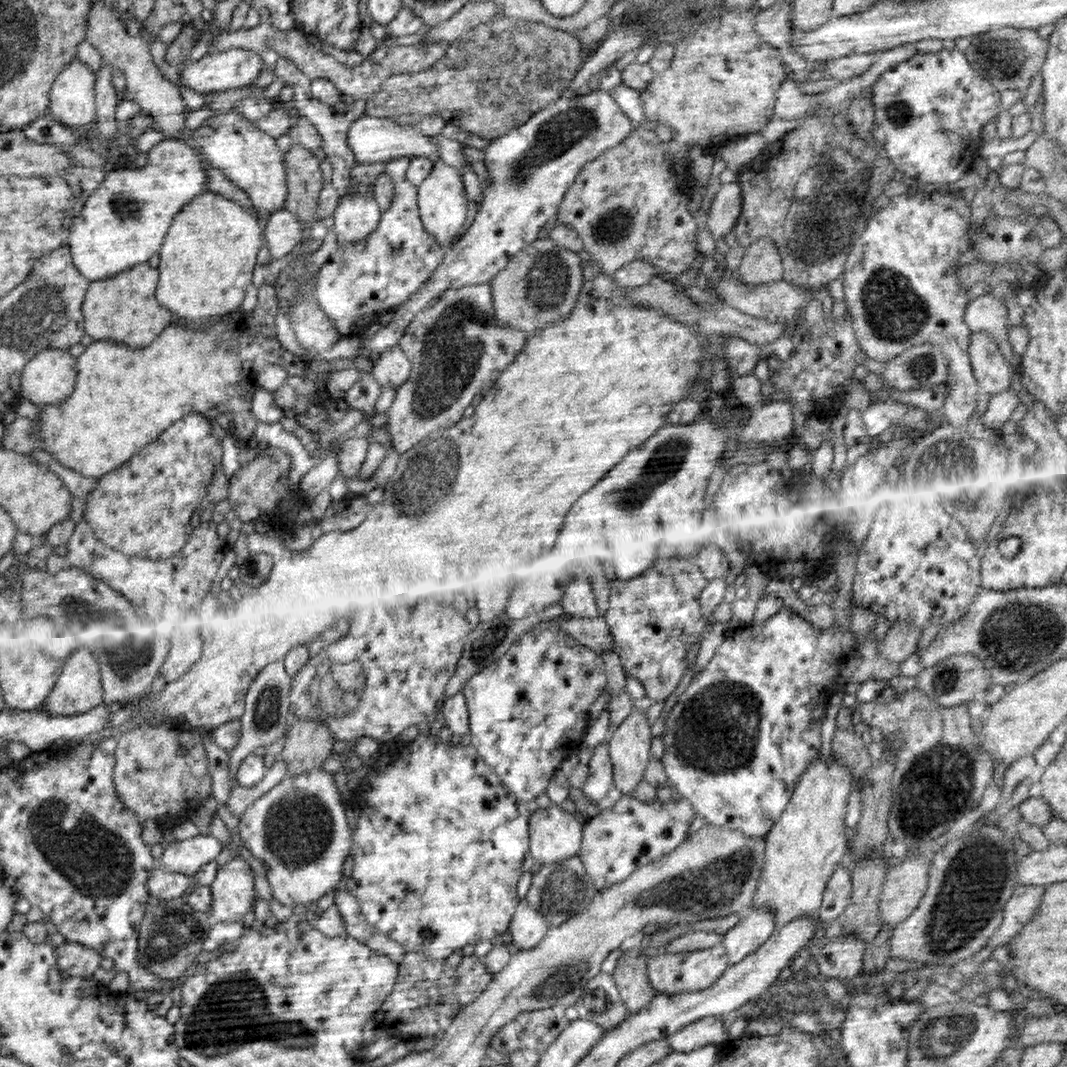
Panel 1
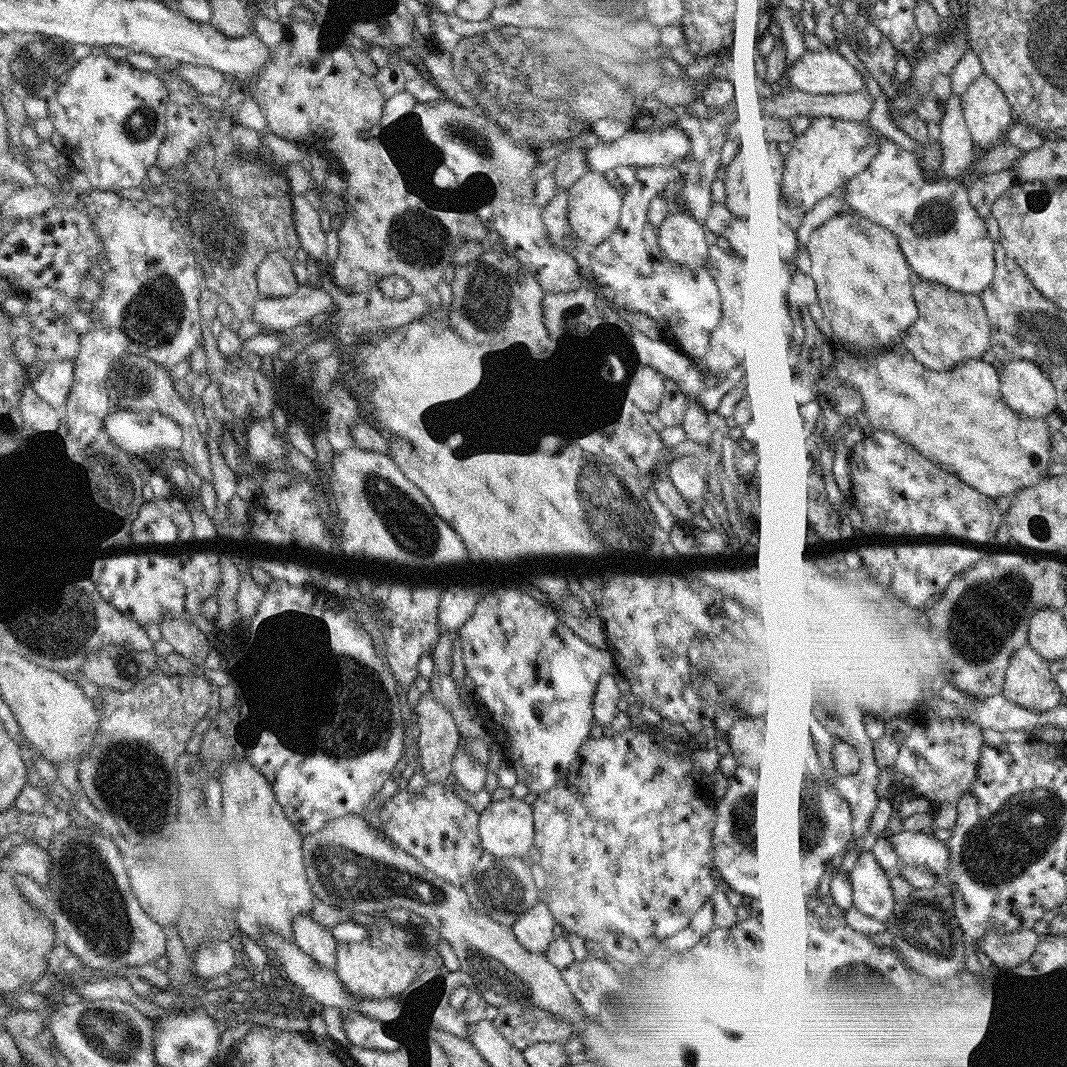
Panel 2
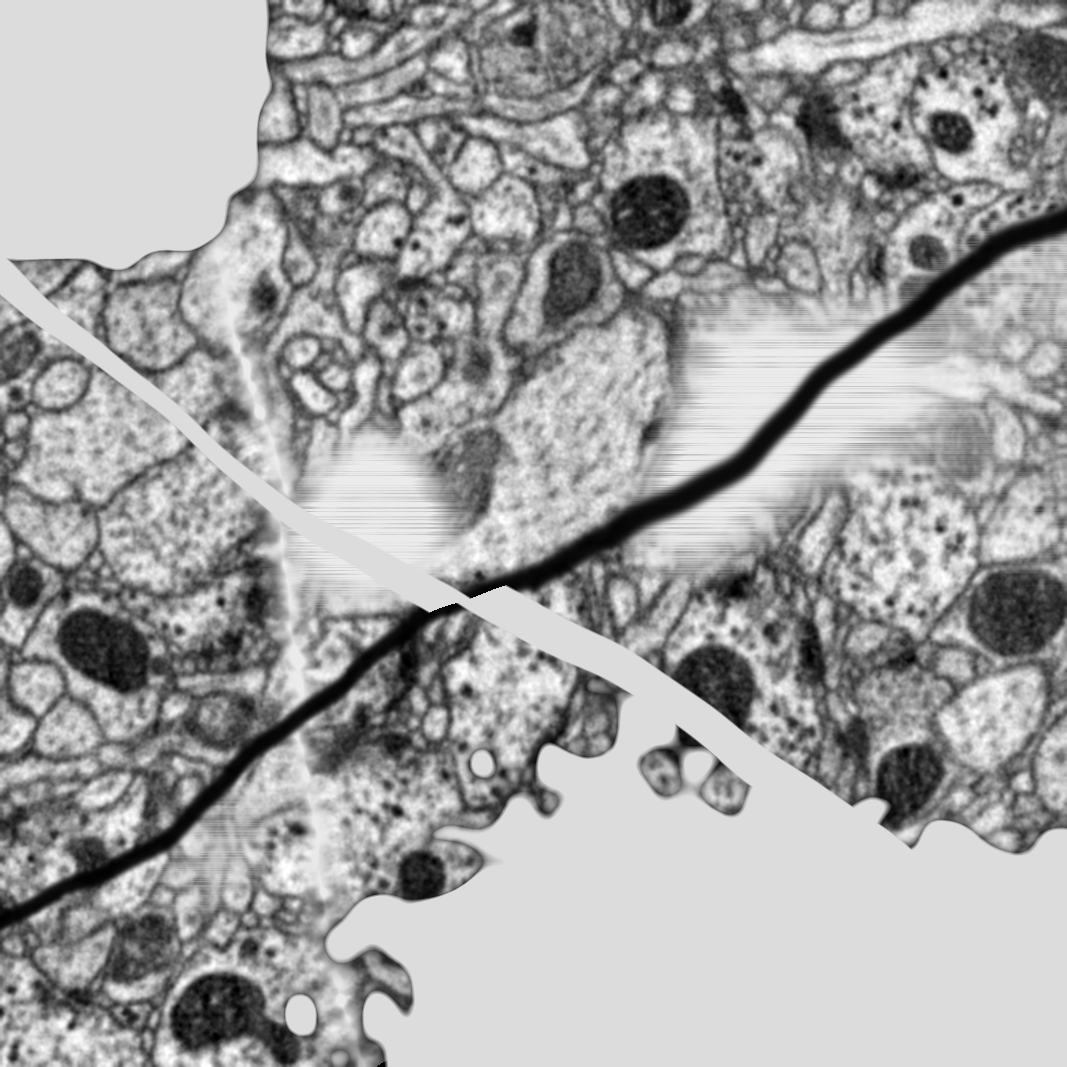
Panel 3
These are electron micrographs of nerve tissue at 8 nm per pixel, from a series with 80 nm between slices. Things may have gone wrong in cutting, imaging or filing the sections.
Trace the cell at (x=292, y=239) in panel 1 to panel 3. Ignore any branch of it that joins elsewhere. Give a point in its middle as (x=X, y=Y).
(x=344, y=196)

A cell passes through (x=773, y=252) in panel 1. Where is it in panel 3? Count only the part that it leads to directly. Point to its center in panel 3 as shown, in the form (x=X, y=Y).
(x=798, y=266)

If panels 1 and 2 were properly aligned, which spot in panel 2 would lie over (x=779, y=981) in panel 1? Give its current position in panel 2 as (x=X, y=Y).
(x=278, y=975)

